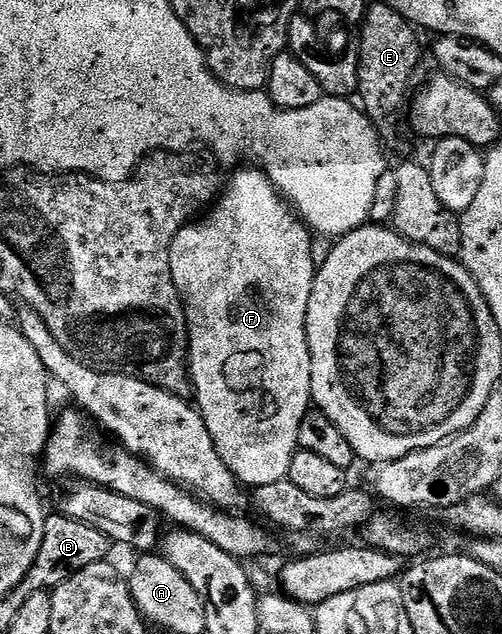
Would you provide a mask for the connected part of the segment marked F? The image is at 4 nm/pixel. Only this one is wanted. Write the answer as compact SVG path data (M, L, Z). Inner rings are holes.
M244 166L236 171L240 170L241 172L233 174L229 184L227 181L226 187L219 193L211 211L203 218L186 225L176 235L170 246L170 274L180 295L180 303L184 306L184 317L188 320L188 362L186 367L190 377L191 391L193 393L196 391L195 407L206 422L206 430L210 430L210 438L224 465L236 475L236 479L240 481L241 485L254 490L258 486L266 486L270 482L287 480L290 462L298 450L298 426L302 426L302 418L310 411L312 404L312 367L310 366L310 346L306 334L306 314L310 306L312 287L316 281L318 260L312 257L313 233L296 215L288 201L277 192L263 171L252 166Z

